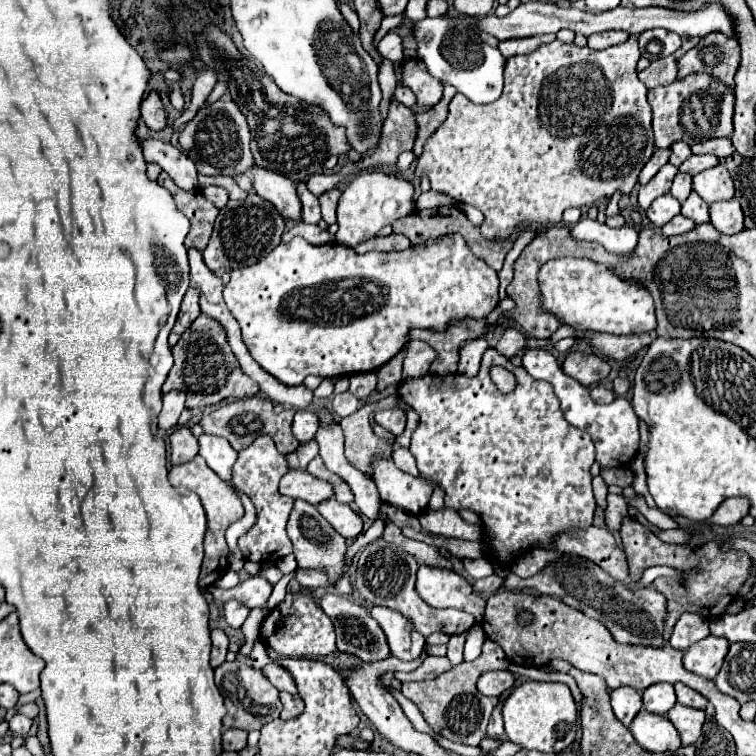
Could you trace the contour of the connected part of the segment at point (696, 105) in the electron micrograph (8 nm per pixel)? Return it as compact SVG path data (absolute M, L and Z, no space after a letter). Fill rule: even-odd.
M690 74L682 80L674 80L668 86L656 86L648 90L652 106L652 126L656 148L670 148L682 140L686 144L706 142L718 136L732 134L732 112L734 112L734 88L712 78L710 74Z

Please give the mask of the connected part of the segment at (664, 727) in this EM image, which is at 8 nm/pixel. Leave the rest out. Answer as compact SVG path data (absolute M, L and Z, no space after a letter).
M644 708L640 710L640 714L634 716L630 732L636 742L650 752L666 752L676 750L680 746L680 738L674 724L666 716L652 714Z

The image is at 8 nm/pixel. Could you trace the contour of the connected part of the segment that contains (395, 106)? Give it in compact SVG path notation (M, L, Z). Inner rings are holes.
M396 98L390 100L390 112L384 120L378 144L370 154L364 154L358 162L360 170L376 168L380 164L394 164L398 156L406 150L412 150L416 138L416 118L410 108L400 104Z

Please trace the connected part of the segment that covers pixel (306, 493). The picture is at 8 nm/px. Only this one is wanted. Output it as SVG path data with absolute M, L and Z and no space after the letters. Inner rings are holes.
M296 468L282 476L280 480L280 494L290 498L300 498L310 504L320 504L328 498L332 498L332 486L326 480L318 480L308 470Z

